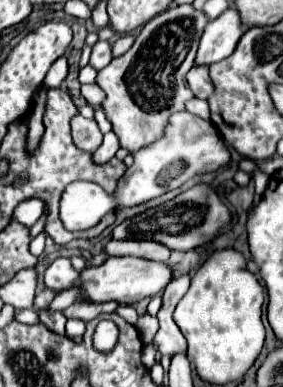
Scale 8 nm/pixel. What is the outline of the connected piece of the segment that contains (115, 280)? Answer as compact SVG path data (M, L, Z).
M124 256L124 258L108 258L100 266L86 266L80 272L78 282L74 288L80 290L82 302L120 302L120 304L136 304L146 296L156 296L160 290L166 288L166 284L172 280L172 270L166 264L158 262L146 262L142 258Z

